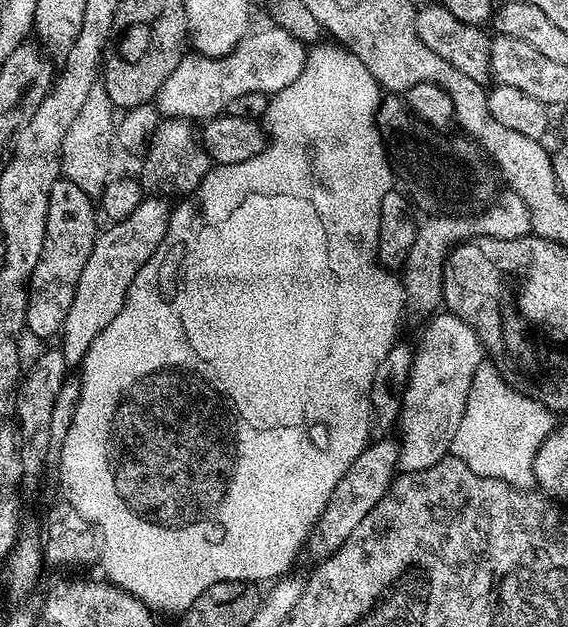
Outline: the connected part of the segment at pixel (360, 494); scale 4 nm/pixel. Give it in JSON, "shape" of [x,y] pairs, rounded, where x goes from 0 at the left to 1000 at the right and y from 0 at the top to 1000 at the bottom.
{"shape":[[[667,699],[648,707],[646,716],[625,732],[621,743],[607,750],[607,762],[593,769],[593,781],[586,781],[565,826],[540,856],[539,872],[549,874],[556,888],[574,890],[592,880],[611,863],[614,852],[629,845],[629,837],[643,826],[643,820],[650,820],[650,813],[657,813],[657,807],[664,807],[664,801],[678,794],[699,758],[701,738],[702,710],[694,700]]]}

